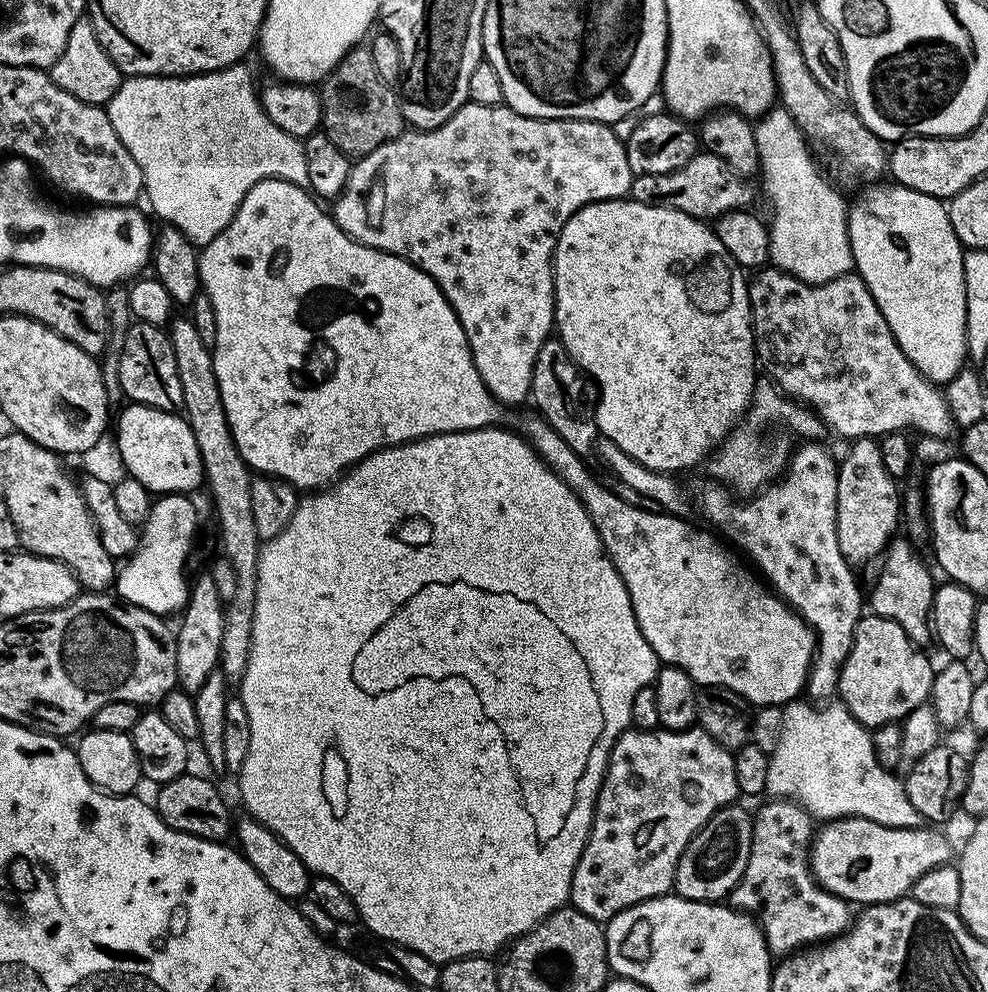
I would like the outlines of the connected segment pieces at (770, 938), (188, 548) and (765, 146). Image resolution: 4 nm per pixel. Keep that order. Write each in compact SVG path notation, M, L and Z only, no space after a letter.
M768 798L764 802L760 809L755 809L750 858L746 858L746 870L742 870L742 878L732 891L730 904L731 907L754 917L760 929L764 931L764 941L768 944L769 953L773 957L783 958L802 948L839 936L852 923L854 908L841 896L825 890L812 874L810 849L814 839L814 818L804 809L804 805L783 798Z
M164 494L153 499L152 509L142 525L140 542L135 552L119 565L116 573L114 592L125 604L133 604L142 610L150 610L155 616L168 618L171 612L183 613L190 593L189 577L184 577L184 567L192 552L192 539L196 536L196 508L184 494Z
M773 106L754 124L754 138L758 142L760 172L764 176L764 192L772 203L772 220L768 229L768 254L771 263L791 276L808 284L825 284L853 271L852 251L848 237L848 204L840 192L820 173L812 157L809 141L783 106Z

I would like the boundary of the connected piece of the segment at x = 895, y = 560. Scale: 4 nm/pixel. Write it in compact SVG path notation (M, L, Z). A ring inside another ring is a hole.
M893 538L884 549L884 555L880 568L880 581L876 584L876 589L872 592L872 608L871 611L877 616L885 616L894 622L898 622L898 626L902 626L902 630L906 630L906 638L910 638L910 642L917 646L925 646L924 644L932 644L934 637L932 634L932 602L934 594L938 587L937 581L932 581L932 572L924 565L922 557L916 553L917 545L911 539Z

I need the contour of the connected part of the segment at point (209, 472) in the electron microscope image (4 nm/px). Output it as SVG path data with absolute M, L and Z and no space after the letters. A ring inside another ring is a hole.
M177 315L167 325L166 331L174 346L174 362L178 362L178 379L182 381L182 412L190 430L194 430L194 440L202 454L206 489L212 495L216 507L216 520L220 523L220 544L222 554L238 573L238 591L232 600L224 605L224 625L222 626L222 646L220 647L219 672L229 685L239 685L246 674L250 662L252 635L254 634L254 606L258 598L258 558L262 541L254 526L253 504L250 490L253 473L242 458L232 437L232 431L222 406L222 394L218 390L218 378L214 374L212 348L198 334L194 322L187 316Z

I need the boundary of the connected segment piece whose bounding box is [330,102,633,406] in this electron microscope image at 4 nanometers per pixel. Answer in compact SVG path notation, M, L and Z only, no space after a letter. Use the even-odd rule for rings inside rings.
M466 103L445 122L437 128L427 130L408 130L405 131L397 140L386 142L382 146L378 146L378 150L374 150L370 154L359 157L353 163L350 170L350 178L346 182L346 186L342 190L342 194L336 197L330 208L330 215L335 220L338 227L341 228L352 240L358 240L361 244L365 244L367 248L377 248L383 252L389 252L395 256L401 256L404 260L410 261L415 268L422 270L436 283L442 290L442 294L448 299L448 305L454 310L454 314L458 318L458 322L462 326L462 330L468 339L468 345L472 351L474 358L474 366L478 366L478 374L482 374L482 382L490 390L490 394L495 400L499 400L505 406L511 404L520 404L523 400L527 401L532 394L532 375L534 374L534 358L538 358L538 350L542 350L542 342L546 342L553 335L554 325L556 322L556 278L554 275L554 257L556 255L556 243L562 234L562 226L566 226L568 219L578 210L582 210L588 204L593 204L599 200L619 200L627 197L632 191L632 171L630 170L630 162L626 162L626 150L624 149L624 141L618 139L614 134L614 130L607 124L601 124L599 120L543 120L542 118L530 118L518 114L513 108L501 106L478 106L474 103Z

